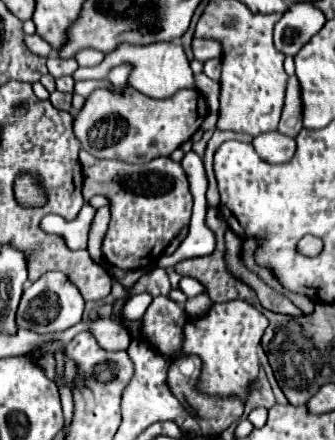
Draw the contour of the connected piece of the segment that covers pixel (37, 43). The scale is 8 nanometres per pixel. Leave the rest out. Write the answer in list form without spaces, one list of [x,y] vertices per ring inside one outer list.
[[[34,33],[34,35],[24,35],[24,43],[26,43],[26,47],[28,47],[32,53],[36,53],[36,55],[48,57],[48,55],[52,53],[52,47],[50,47],[42,37],[38,37],[36,33]]]

